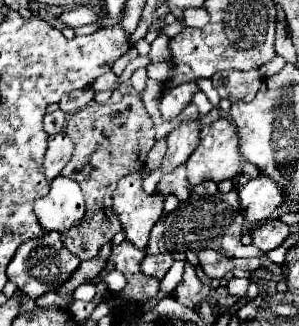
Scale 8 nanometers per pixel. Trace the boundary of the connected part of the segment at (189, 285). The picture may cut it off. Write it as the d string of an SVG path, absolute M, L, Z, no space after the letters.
M186 263L184 277L176 285L176 289L172 291L170 297L174 297L178 303L182 303L182 305L186 305L190 309L196 309L206 297L212 297L216 303L230 303L230 301L234 301L234 299L230 299L230 295L222 297L220 293L222 293L222 289L212 289L212 287L204 287L202 289L202 281L196 275L194 267L190 263Z

